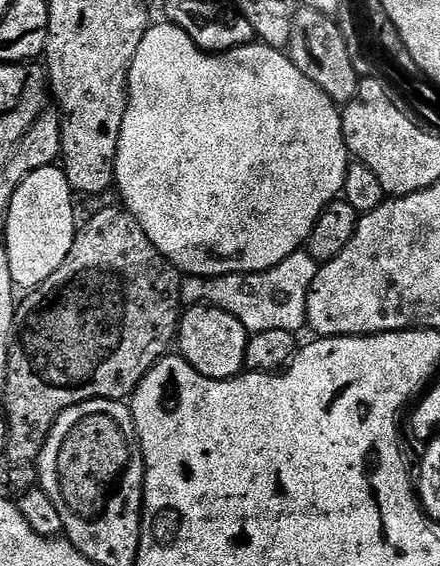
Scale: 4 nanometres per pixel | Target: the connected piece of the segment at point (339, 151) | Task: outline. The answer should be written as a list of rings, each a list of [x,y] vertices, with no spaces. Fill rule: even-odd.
[[[166,23],[152,24],[147,30],[141,47],[133,59],[127,84],[127,110],[121,123],[121,139],[115,160],[115,184],[119,189],[122,208],[127,209],[141,223],[141,231],[149,235],[149,243],[165,255],[179,270],[180,274],[193,277],[227,276],[230,273],[260,273],[277,267],[289,255],[300,252],[306,246],[317,219],[343,192],[345,171],[349,164],[347,144],[343,138],[343,114],[340,106],[317,87],[291,62],[284,50],[271,49],[262,43],[243,45],[227,53],[204,53],[181,31]]]

